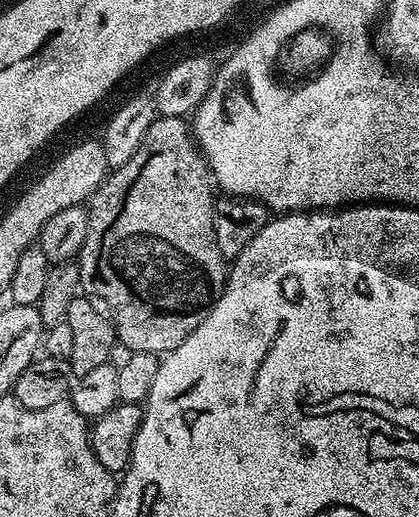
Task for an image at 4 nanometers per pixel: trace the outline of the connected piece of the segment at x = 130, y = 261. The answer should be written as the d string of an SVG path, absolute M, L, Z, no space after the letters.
M159 116L146 129L146 137L142 137L142 145L138 145L134 157L115 168L86 204L88 232L78 256L80 286L93 300L103 304L116 328L117 340L132 352L163 356L182 345L202 325L224 292L226 260L218 253L214 237L216 208L212 191L214 183L196 146L189 120Z

